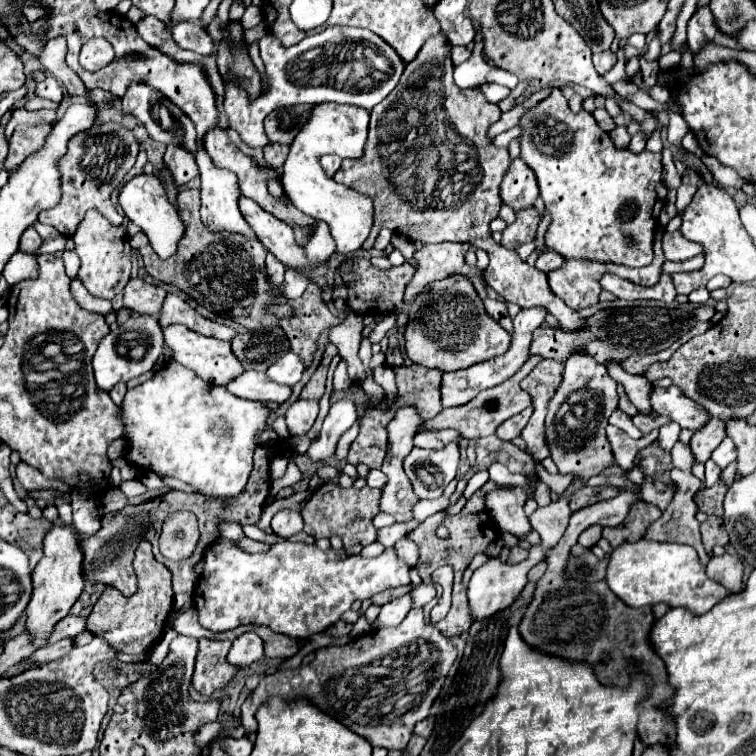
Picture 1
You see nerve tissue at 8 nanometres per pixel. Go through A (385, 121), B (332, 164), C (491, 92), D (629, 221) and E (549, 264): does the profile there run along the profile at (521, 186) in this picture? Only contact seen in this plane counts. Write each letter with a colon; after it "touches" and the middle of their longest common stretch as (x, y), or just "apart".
A: touches (501, 181)
B: apart
C: apart
D: touches (532, 171)
E: apart

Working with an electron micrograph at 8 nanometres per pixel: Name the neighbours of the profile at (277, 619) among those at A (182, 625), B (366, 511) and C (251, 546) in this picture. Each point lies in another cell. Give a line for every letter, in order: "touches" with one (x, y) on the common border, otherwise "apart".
A: touches (197, 619)
B: touches (350, 552)
C: touches (250, 552)

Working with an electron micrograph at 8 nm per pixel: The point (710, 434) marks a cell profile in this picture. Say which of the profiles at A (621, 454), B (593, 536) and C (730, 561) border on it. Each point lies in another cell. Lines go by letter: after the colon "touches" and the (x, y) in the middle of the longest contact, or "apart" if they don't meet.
A: apart
B: apart
C: apart

